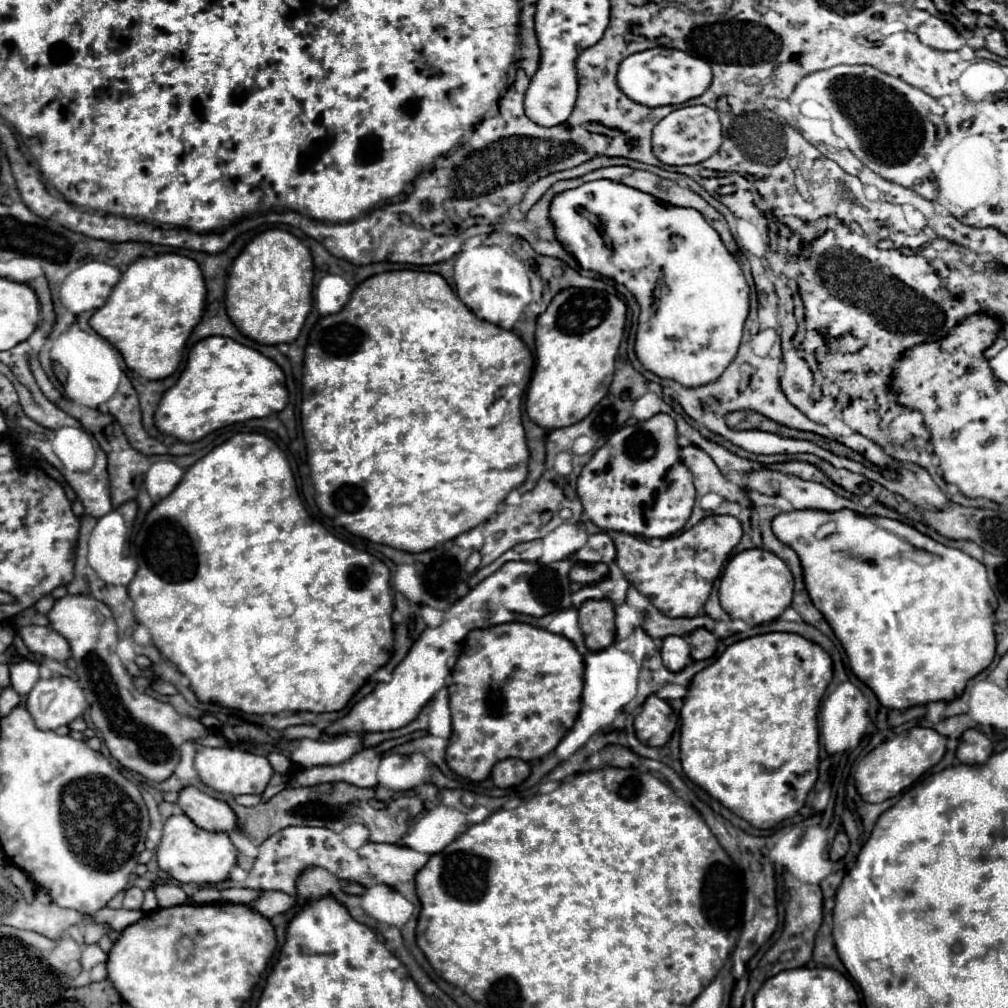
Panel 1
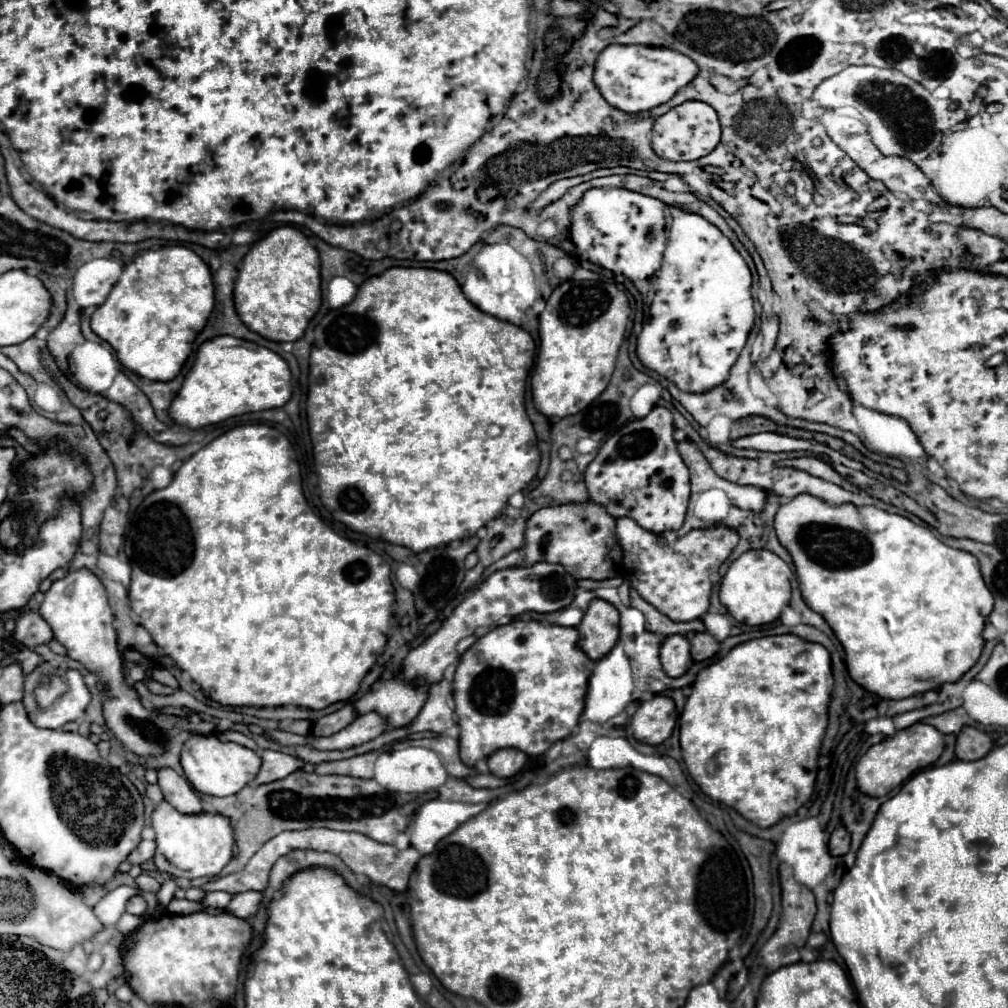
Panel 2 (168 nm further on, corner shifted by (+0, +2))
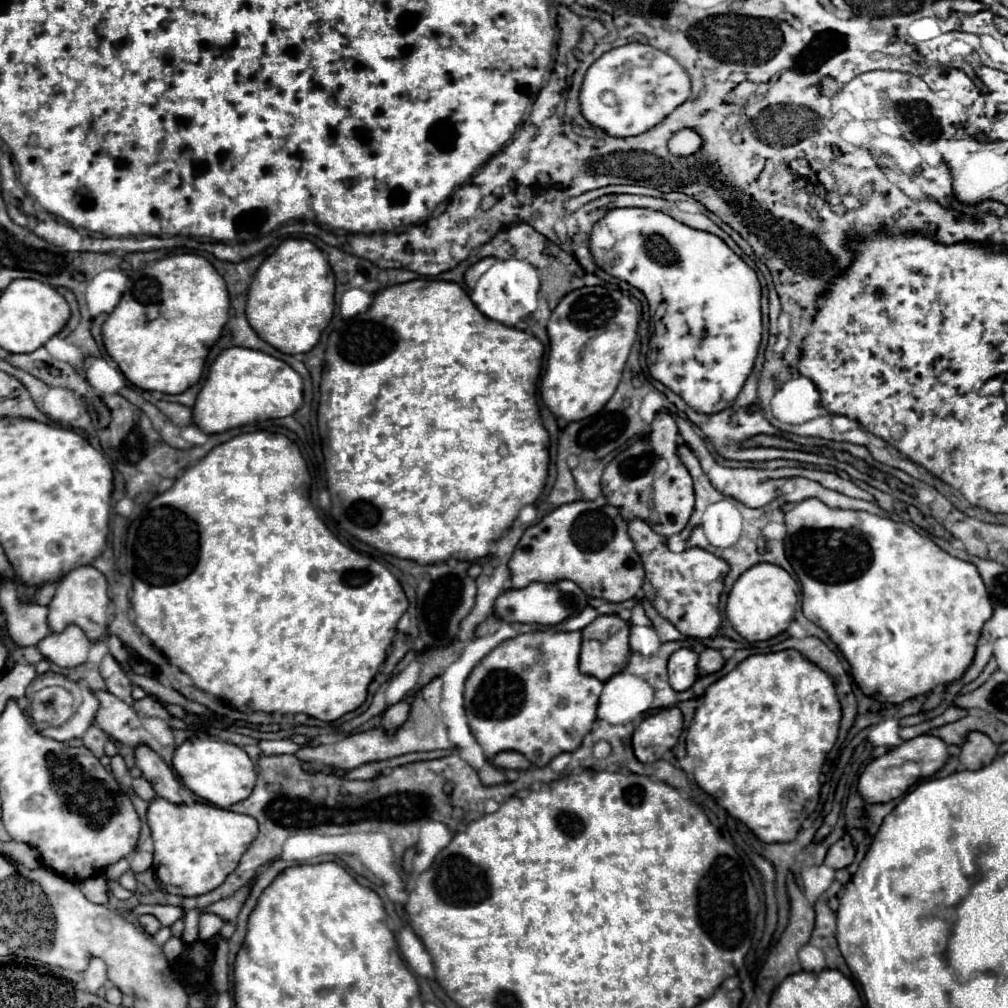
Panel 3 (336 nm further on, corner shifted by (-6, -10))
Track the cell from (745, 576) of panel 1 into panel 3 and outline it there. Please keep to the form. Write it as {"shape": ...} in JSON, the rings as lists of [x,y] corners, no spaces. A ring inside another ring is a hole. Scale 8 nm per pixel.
{"shape":[[[757,563],[735,581],[727,599],[725,615],[733,629],[747,641],[771,639],[789,627],[797,605],[797,589],[797,581],[783,567]]]}

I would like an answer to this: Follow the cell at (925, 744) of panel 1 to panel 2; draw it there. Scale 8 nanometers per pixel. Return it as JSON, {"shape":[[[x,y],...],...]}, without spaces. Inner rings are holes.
{"shape":[[[915,723],[907,729],[897,731],[893,737],[883,739],[881,743],[873,745],[857,763],[857,787],[861,793],[869,797],[883,797],[891,789],[899,787],[903,781],[907,781],[915,771],[929,767],[939,759],[943,753],[943,735],[925,723]]]}

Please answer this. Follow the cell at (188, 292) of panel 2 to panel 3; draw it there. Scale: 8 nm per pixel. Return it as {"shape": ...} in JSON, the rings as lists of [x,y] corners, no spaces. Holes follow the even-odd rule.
{"shape":[[[181,253],[181,255],[171,255],[171,257],[165,257],[161,261],[155,261],[151,265],[147,265],[143,271],[135,273],[129,281],[127,281],[127,291],[123,293],[119,305],[115,307],[115,311],[107,317],[107,321],[103,323],[103,345],[109,353],[109,357],[113,361],[117,361],[119,369],[123,371],[123,375],[139,389],[145,389],[145,391],[161,391],[161,393],[183,393],[187,391],[191,385],[195,385],[201,377],[201,371],[203,371],[203,365],[205,365],[205,357],[211,349],[211,345],[219,339],[221,335],[221,329],[223,325],[227,323],[227,315],[229,315],[229,295],[227,295],[227,287],[223,283],[223,277],[215,271],[215,267],[201,255],[195,255],[195,253]]]}

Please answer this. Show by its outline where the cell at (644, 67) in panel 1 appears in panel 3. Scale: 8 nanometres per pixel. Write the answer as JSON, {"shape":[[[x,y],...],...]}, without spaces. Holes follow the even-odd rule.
{"shape":[[[641,43],[623,45],[607,51],[589,67],[581,89],[581,111],[585,119],[603,127],[609,135],[639,135],[661,123],[673,109],[691,95],[691,79],[687,71],[667,53]]]}

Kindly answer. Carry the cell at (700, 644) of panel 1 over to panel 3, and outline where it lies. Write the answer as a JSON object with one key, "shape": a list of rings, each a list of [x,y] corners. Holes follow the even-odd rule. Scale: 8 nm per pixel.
{"shape":[[[703,649],[699,653],[699,675],[709,675],[709,673],[715,673],[719,671],[721,667],[725,665],[725,659],[721,655],[721,651],[717,649]]]}

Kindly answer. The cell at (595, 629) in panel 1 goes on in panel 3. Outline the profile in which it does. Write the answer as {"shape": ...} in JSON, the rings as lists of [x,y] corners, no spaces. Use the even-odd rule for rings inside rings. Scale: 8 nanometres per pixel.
{"shape":[[[599,615],[591,625],[583,629],[583,645],[579,655],[579,667],[585,675],[593,675],[599,681],[607,681],[611,675],[619,673],[629,659],[629,623],[617,615]]]}

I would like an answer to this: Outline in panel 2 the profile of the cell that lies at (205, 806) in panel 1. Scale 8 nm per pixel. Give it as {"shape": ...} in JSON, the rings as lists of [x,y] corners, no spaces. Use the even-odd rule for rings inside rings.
{"shape":[[[171,767],[157,769],[157,785],[163,791],[165,801],[169,801],[181,813],[201,813],[201,799],[189,785],[189,781],[177,775]]]}

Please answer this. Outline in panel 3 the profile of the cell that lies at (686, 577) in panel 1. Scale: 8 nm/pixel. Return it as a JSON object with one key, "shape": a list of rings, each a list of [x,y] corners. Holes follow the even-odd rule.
{"shape":[[[643,521],[629,523],[629,537],[635,543],[641,561],[645,563],[647,575],[643,591],[649,603],[657,609],[657,613],[671,621],[687,637],[705,639],[717,635],[721,627],[719,595],[723,591],[723,579],[729,573],[729,563],[701,547],[673,553],[669,551],[665,539],[651,531],[651,527]]]}

